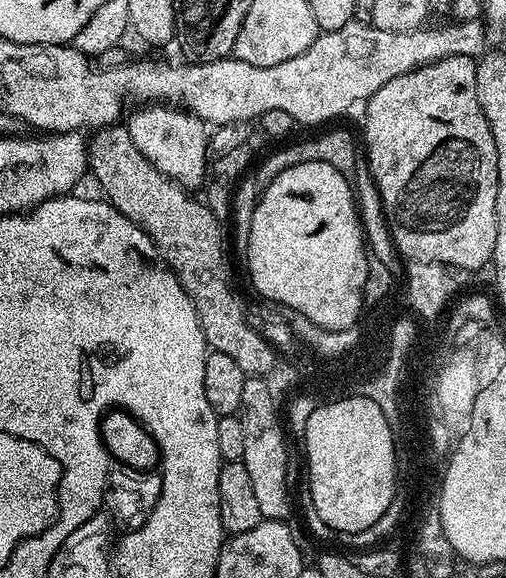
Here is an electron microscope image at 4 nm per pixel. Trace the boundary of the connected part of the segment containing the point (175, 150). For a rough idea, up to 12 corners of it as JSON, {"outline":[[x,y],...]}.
{"outline":[[170,104],[128,121],[132,144],[187,191],[208,178],[208,126]]}

